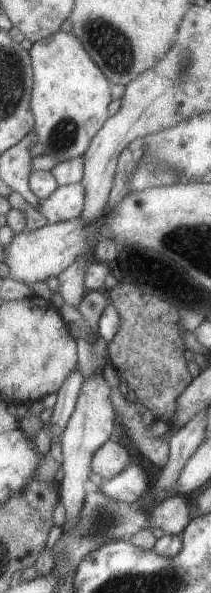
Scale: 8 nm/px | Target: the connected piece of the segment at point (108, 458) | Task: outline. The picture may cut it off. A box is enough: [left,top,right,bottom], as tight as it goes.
[91,439,131,479]

